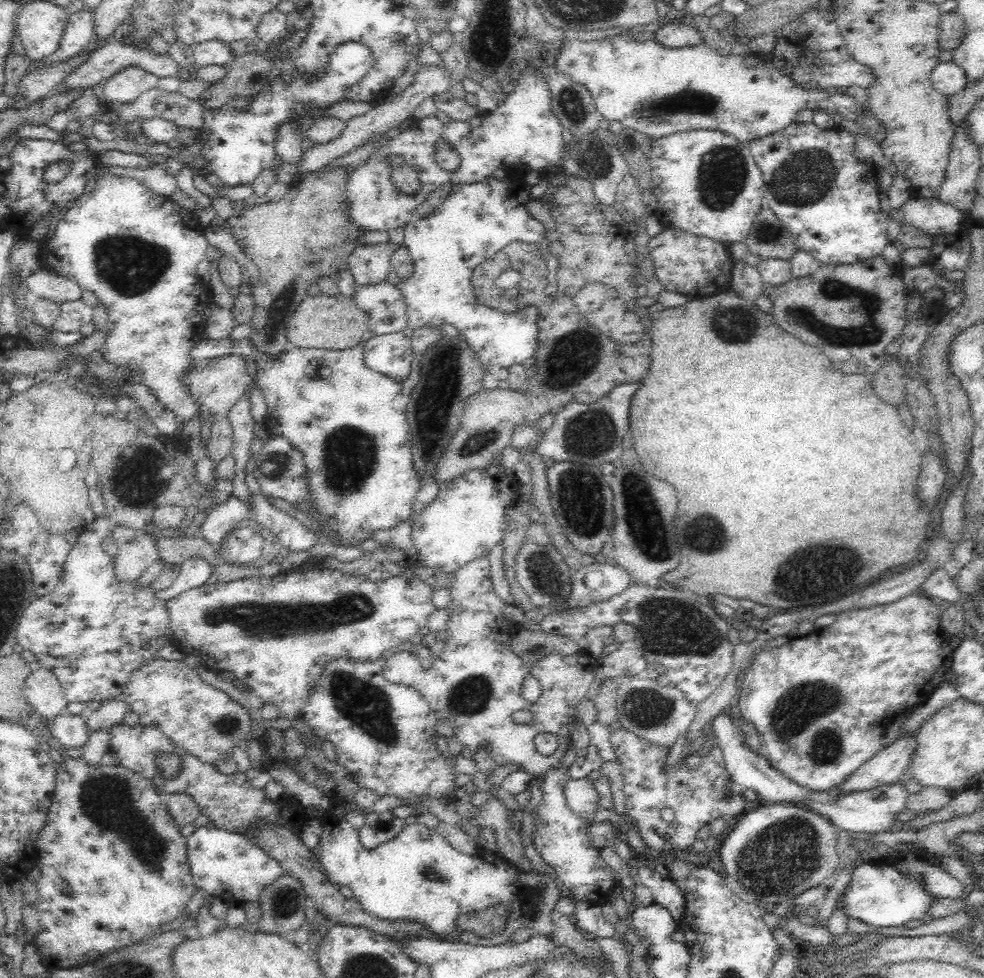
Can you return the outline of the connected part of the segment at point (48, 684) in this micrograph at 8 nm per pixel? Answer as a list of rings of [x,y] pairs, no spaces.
[[[37,666],[25,681],[23,693],[34,710],[48,720],[64,714],[69,703],[54,674]]]

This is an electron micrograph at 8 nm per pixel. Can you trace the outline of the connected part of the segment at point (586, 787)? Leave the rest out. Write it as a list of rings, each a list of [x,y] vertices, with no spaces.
[[[593,777],[570,779],[564,787],[567,805],[580,819],[587,820],[590,826],[595,822],[598,811],[598,791]]]

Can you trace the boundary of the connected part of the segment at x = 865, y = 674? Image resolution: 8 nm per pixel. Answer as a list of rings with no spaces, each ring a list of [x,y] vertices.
[[[921,593],[904,597],[888,605],[864,608],[864,610],[846,610],[828,628],[816,630],[816,632],[812,632],[804,638],[790,639],[792,642],[784,643],[778,647],[762,648],[753,654],[752,663],[745,669],[744,680],[742,680],[739,690],[737,690],[737,698],[732,711],[744,722],[752,724],[756,728],[761,740],[759,753],[768,760],[773,769],[778,770],[788,780],[804,787],[804,789],[810,789],[814,792],[832,792],[854,770],[862,766],[881,749],[883,746],[880,743],[882,742],[882,736],[885,736],[886,728],[898,717],[896,714],[901,716],[906,710],[923,704],[940,684],[946,682],[946,674],[951,670],[955,648],[949,643],[948,634],[945,634],[941,629],[942,613],[938,606],[932,604],[929,597]]]

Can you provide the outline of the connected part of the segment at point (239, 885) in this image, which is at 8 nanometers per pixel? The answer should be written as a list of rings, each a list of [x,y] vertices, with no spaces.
[[[208,823],[197,828],[187,838],[188,864],[191,868],[191,875],[194,884],[212,897],[221,897],[227,904],[259,902],[261,892],[271,885],[275,880],[286,874],[280,863],[266,854],[255,841],[248,836],[234,833],[224,829],[216,828]]]

